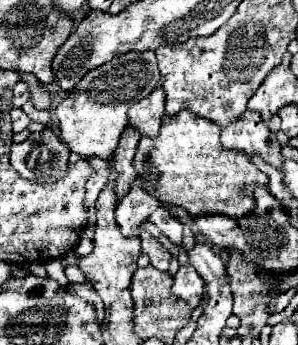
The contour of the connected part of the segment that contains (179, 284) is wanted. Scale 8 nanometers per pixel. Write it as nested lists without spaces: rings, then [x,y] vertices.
[[[180,266],[178,274],[174,276],[174,294],[190,304],[190,308],[196,308],[200,304],[204,296],[204,280],[198,276],[194,266]]]

